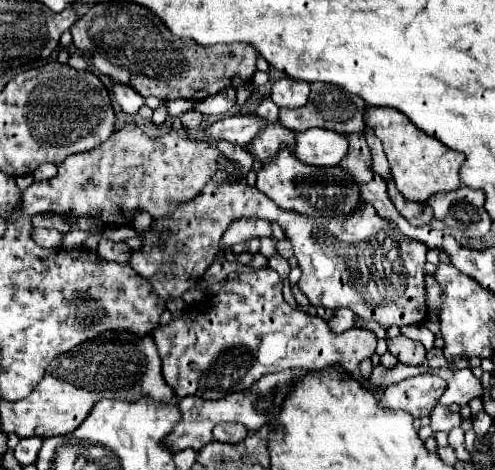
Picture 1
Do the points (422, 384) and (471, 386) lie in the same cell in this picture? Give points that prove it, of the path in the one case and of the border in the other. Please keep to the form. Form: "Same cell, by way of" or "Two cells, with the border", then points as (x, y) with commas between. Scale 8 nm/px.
Two cells, with the border (432, 372), (432, 374), (437, 374), (439, 377), (442, 377), (446, 384), (446, 389), (444, 390), (443, 395), (441, 395), (438, 404)

